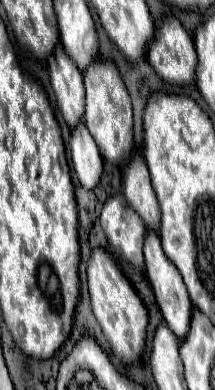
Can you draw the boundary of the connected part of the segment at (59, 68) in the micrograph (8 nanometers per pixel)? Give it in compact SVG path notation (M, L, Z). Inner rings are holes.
M57 47L47 63L57 107L69 129L75 129L83 121L83 107L85 107L83 75L75 67L75 63L67 57L63 47Z

